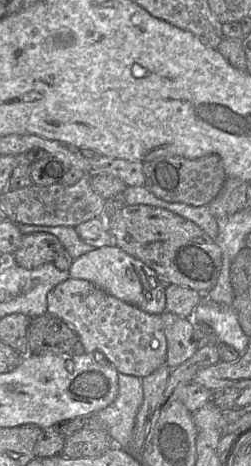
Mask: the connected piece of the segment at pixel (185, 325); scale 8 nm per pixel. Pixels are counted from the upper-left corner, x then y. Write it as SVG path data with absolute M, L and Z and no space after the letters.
M164 311L161 314L167 339L165 365L171 370L182 365L197 351L194 346L193 325L188 318Z

